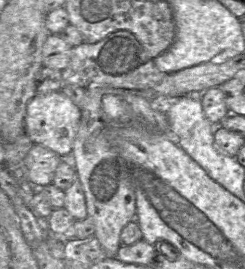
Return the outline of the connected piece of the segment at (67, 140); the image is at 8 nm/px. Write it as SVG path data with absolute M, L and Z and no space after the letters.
M59 91L36 94L27 104L25 113L25 133L36 145L42 145L66 157L72 152L81 120L81 109L64 93Z

